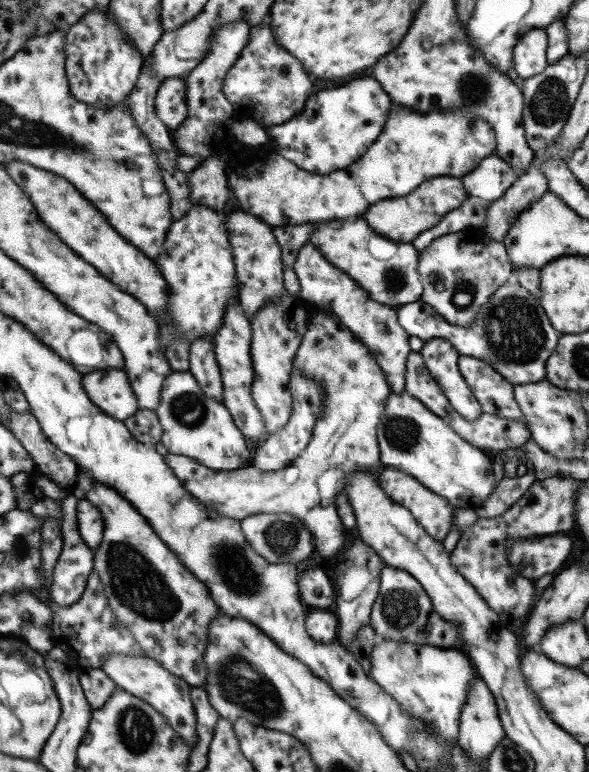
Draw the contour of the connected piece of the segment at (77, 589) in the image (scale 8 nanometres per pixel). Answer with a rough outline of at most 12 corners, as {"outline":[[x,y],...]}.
{"outline":[[77,499],[59,500],[62,549],[50,599],[71,606],[84,591],[94,553],[79,536]]}

